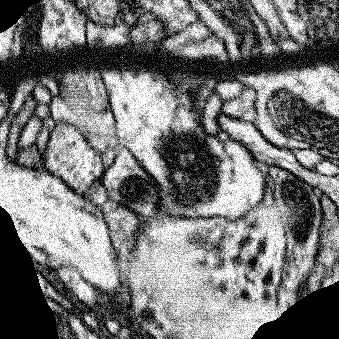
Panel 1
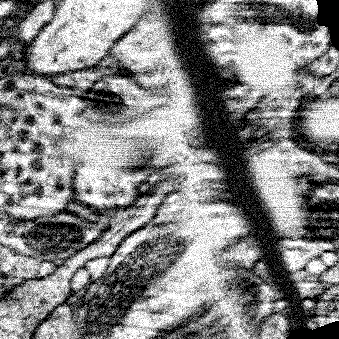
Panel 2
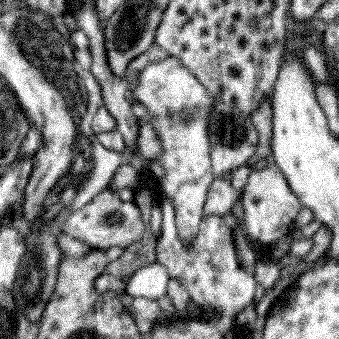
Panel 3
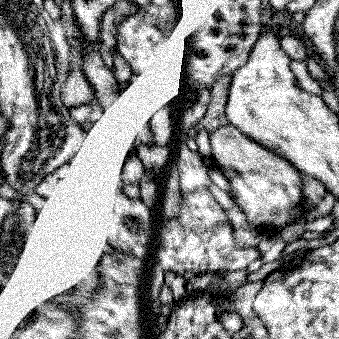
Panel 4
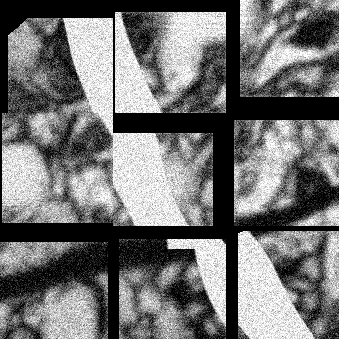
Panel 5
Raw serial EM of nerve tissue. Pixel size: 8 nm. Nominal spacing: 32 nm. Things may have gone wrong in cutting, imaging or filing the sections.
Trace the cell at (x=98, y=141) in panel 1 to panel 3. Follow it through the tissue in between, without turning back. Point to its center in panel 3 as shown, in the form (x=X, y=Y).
(x=220, y=199)

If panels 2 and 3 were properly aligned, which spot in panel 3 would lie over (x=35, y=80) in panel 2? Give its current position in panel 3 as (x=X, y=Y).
(x=275, y=71)

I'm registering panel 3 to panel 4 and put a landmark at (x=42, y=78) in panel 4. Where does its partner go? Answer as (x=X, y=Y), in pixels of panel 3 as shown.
(x=75, y=111)

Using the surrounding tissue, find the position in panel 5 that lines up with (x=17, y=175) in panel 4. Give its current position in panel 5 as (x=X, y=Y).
(x=70, y=145)

